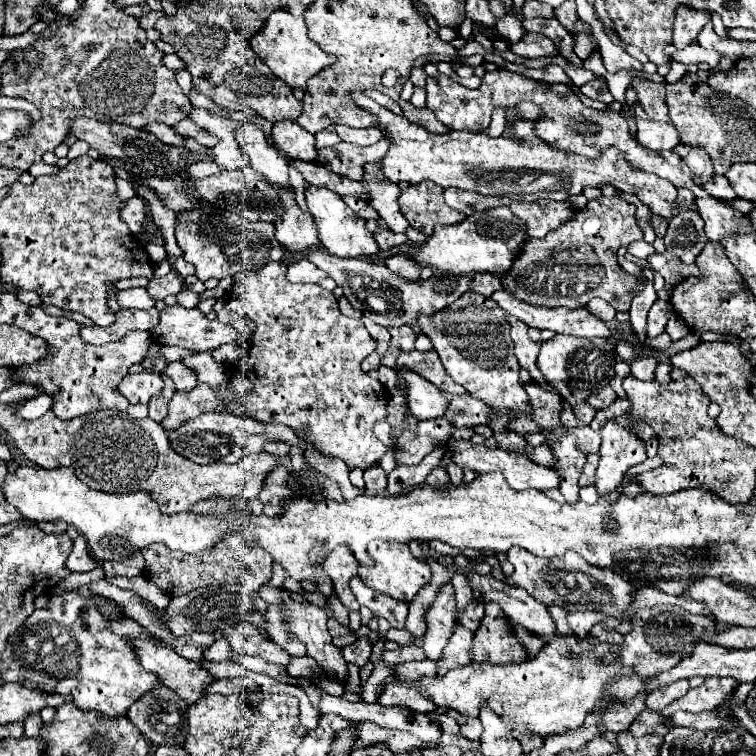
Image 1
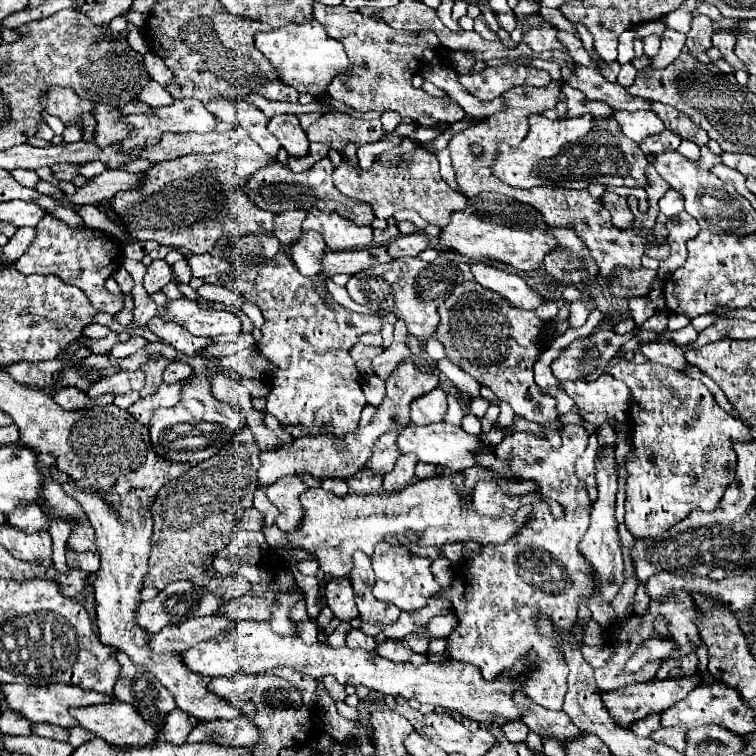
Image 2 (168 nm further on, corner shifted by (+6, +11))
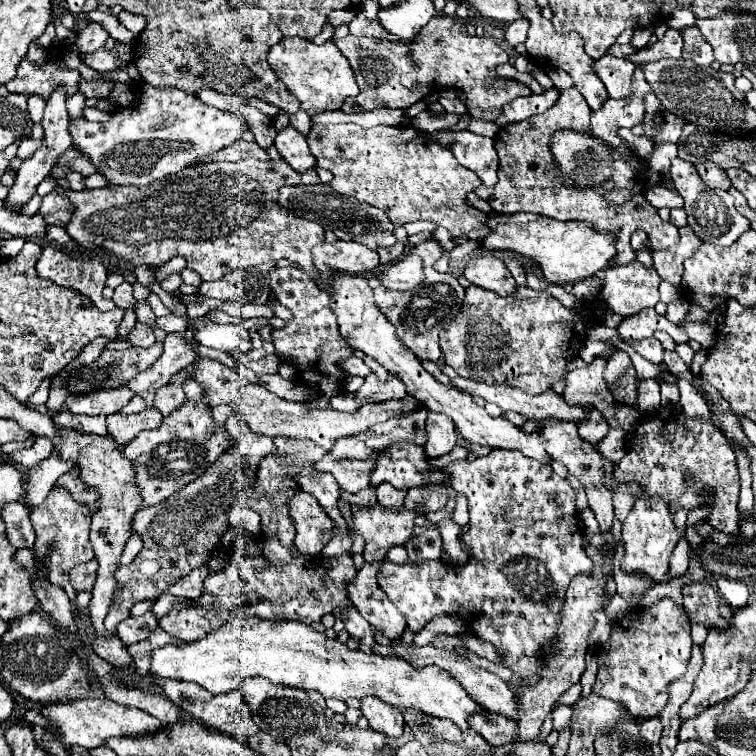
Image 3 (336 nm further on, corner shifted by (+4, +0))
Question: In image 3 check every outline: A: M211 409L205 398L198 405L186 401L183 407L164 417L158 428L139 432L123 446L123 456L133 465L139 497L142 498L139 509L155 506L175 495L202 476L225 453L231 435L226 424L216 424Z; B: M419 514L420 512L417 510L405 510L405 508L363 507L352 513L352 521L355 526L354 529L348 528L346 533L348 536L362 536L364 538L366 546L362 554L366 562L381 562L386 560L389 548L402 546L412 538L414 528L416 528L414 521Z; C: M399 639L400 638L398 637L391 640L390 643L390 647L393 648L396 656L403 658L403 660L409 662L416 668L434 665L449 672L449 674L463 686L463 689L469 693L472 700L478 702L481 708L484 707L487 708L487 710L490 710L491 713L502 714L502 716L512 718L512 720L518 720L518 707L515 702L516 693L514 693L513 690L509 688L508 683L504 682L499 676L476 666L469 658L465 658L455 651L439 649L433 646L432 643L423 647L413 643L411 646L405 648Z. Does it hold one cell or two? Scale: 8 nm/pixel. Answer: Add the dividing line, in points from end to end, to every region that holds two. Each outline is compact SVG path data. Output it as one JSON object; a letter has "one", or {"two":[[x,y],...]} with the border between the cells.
{"A":"one","B":"one","C":"one"}

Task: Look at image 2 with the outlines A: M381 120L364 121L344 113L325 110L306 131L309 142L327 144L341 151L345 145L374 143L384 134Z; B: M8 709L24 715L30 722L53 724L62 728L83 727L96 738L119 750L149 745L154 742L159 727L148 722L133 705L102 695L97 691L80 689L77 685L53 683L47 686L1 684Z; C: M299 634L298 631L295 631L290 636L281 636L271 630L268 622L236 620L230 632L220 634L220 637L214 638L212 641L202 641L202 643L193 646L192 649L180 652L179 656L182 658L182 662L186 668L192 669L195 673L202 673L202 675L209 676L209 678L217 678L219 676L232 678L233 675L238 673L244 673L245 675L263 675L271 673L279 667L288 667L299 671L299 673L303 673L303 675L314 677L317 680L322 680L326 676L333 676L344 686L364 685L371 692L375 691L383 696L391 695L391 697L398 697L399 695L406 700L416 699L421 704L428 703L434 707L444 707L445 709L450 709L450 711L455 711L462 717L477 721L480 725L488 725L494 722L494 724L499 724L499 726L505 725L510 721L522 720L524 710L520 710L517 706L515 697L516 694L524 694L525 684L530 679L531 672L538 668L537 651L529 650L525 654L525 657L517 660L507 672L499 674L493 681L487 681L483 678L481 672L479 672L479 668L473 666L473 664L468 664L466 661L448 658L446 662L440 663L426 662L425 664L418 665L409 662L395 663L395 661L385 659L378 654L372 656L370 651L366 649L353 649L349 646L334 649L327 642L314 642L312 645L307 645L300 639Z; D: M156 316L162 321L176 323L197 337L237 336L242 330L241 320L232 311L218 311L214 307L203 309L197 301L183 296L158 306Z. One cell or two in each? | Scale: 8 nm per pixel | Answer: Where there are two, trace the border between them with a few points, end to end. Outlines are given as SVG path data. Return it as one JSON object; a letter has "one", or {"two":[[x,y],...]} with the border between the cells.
{"A":"one","B":{"two":[[112,700],[99,704],[73,707],[70,713],[78,725]]},"C":"one","D":"one"}

